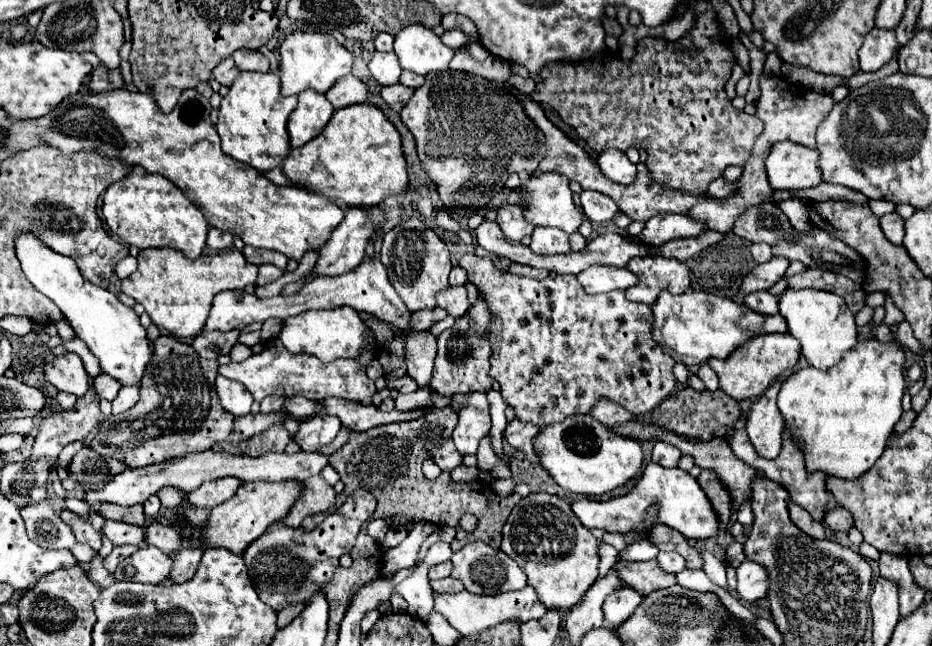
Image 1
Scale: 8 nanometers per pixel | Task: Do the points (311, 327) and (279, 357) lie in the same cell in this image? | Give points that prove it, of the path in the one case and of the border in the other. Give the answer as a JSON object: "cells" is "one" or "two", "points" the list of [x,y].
{"cells":"two","points":[[278,338],[283,343],[283,346],[293,354],[310,354],[316,356],[324,363],[333,362],[333,360],[338,359],[355,359],[357,361]]}

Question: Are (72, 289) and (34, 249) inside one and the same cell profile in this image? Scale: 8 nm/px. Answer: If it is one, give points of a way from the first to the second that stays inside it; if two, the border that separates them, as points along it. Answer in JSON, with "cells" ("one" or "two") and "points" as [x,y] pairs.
{"cells":"one","points":[[70,281]]}

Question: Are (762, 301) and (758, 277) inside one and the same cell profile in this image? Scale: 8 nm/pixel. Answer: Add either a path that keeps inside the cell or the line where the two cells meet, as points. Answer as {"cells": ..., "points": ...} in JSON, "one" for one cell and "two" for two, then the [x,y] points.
{"cells":"two","points":[[740,298],[745,296],[745,294],[750,294],[751,292],[758,292],[763,290],[769,291]]}

